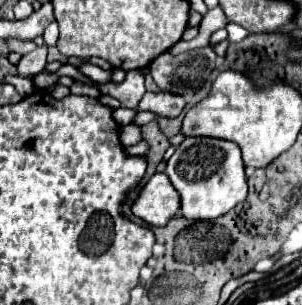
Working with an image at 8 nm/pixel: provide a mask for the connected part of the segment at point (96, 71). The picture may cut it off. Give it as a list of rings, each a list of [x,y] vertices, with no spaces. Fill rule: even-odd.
[[[91,63],[81,65],[78,68],[84,75],[86,75],[87,77],[91,78],[93,81],[98,83],[109,81],[112,74],[112,70],[105,71]]]

